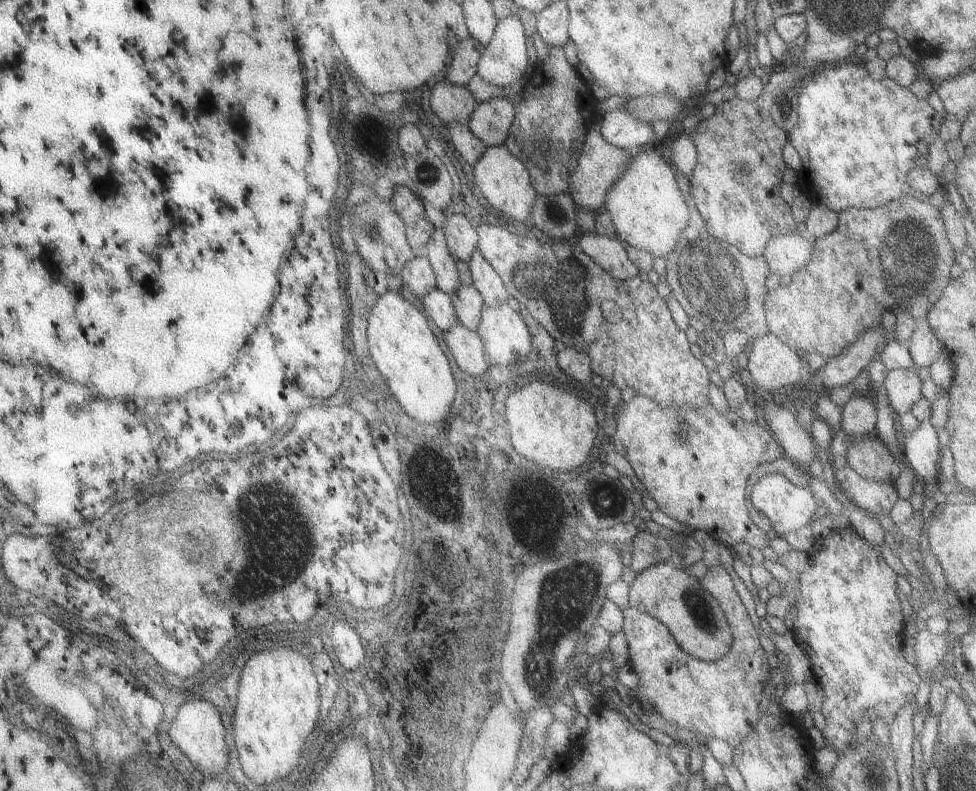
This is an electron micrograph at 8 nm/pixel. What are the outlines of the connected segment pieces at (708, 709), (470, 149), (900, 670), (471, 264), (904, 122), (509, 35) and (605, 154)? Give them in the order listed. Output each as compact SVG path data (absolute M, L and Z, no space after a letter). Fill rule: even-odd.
M708 567L697 582L699 588L705 590L723 612L731 634L729 650L711 662L693 660L675 644L673 636L662 622L636 608L623 607L621 631L626 636L627 667L638 677L638 686L633 690L641 704L651 702L655 710L665 720L669 718L667 722L675 728L699 732L706 739L719 738L735 750L757 722L761 691L770 671L767 655L757 639L759 632L754 630L724 567ZM679 700L689 702L689 706L677 706Z
M449 122L446 128L449 140L459 152L461 160L473 166L479 160L479 156L483 156L486 146L471 134L466 122Z
M848 526L842 529L837 532L831 529L823 541L813 543L808 553L809 568L795 575L797 590L792 630L795 642L805 652L810 670L825 693L818 714L823 718L820 730L823 744L837 754L856 738L854 724L859 718L870 722L881 718L888 726L895 712L913 700L921 682L916 668L901 655L905 623L895 596L895 572L887 566L874 544L859 536L855 529Z
M477 249L473 250L471 258L466 263L473 288L481 296L482 303L491 308L505 303L509 296L508 289L504 287L499 275L485 262Z
M855 58L837 62L831 66L825 66L821 68L819 72L813 72L811 76L805 76L797 85L795 91L797 108L794 108L794 110L797 116L797 122L795 122L795 126L787 132L786 142L789 142L791 146L795 148L795 152L797 152L801 159L801 168L795 172L795 186L801 195L808 198L812 204L819 203L833 212L839 212L840 210L851 207L873 208L873 206L883 205L901 195L910 194L910 188L907 186L907 182L905 182L905 177L908 176L909 170L916 166L915 161L917 160L918 152L915 145L919 140L923 140L927 146L929 146L935 138L939 137L939 125L944 120L944 118L941 118L924 99L915 98L915 96L909 92L908 88L901 88L901 86L897 86L895 82L888 78L883 77L879 80L873 80L867 74L865 68L863 68L863 63Z
M517 16L500 18L476 64L476 74L499 88L522 81L527 66L525 34Z
M597 128L587 129L582 139L583 145L580 147L579 156L577 156L577 164L568 174L566 192L571 196L576 210L599 213L603 209L603 197L617 178L621 178L621 174L631 158L630 151L632 150L620 149L605 142Z

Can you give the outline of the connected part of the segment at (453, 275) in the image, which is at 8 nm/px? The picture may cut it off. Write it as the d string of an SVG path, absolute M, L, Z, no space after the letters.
M434 227L431 238L424 244L426 259L432 268L436 288L445 294L453 294L459 286L455 259L447 250L442 229Z

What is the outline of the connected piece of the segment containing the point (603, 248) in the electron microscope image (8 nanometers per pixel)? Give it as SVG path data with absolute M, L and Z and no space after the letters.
M587 232L573 240L576 248L586 254L601 270L615 280L627 280L642 276L638 268L631 264L623 246L616 237Z

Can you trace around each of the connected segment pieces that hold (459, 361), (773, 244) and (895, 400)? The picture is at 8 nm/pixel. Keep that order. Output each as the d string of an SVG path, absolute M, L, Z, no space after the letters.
M457 323L444 331L443 338L453 356L453 362L461 372L475 376L487 370L487 358L483 354L482 342L476 331L467 330Z
M797 231L775 236L762 250L768 272L781 277L801 270L809 262L810 244Z
M892 368L885 370L880 381L886 391L889 406L894 416L907 412L918 398L921 398L920 386L922 381L917 376L917 368Z

